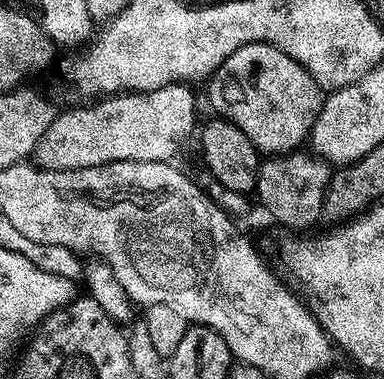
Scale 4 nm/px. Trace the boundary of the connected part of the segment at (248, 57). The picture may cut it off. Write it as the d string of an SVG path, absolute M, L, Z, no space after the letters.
M264 42L238 48L207 79L208 102L217 115L234 123L264 156L291 154L309 141L325 95L317 84L286 52Z

